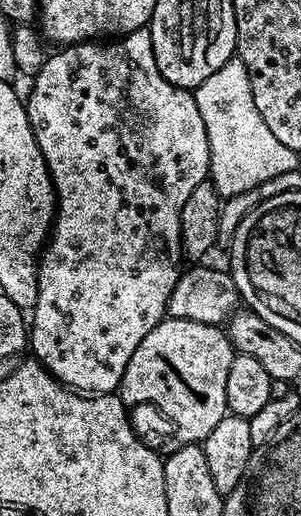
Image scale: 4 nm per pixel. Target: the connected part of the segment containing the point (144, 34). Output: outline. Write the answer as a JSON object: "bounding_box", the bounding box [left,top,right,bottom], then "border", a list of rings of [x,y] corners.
{"bounding_box":[26,27,210,394],"border":[[[147,27],[128,32],[119,38],[109,39],[107,42],[85,42],[83,44],[69,44],[61,47],[59,50],[56,50],[56,53],[53,51],[49,55],[48,61],[42,66],[42,70],[38,70],[38,74],[31,77],[30,84],[32,84],[32,89],[29,90],[28,96],[26,92],[26,107],[28,109],[28,117],[30,118],[30,126],[34,130],[34,138],[38,142],[38,150],[42,150],[48,172],[52,175],[52,189],[56,192],[56,215],[52,221],[52,231],[41,251],[40,265],[36,267],[38,298],[36,299],[36,305],[30,309],[30,352],[35,359],[40,361],[40,365],[55,380],[60,381],[65,388],[71,388],[81,394],[112,394],[119,389],[122,378],[126,374],[126,366],[130,362],[130,354],[134,354],[134,350],[138,350],[138,342],[142,342],[142,338],[146,338],[146,334],[150,334],[150,330],[154,330],[154,326],[165,319],[170,290],[174,290],[174,286],[180,277],[182,271],[180,260],[183,261],[185,259],[182,230],[179,224],[179,219],[182,218],[182,206],[185,205],[186,198],[190,197],[191,191],[209,179],[208,163],[210,162],[210,146],[206,138],[206,126],[202,122],[202,114],[198,114],[198,102],[195,95],[189,89],[174,86],[170,82],[166,82],[166,78],[162,78],[162,74],[158,70],[158,62],[154,58],[152,34]]]}

